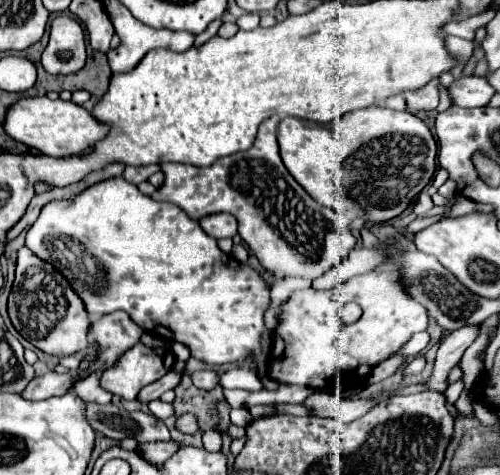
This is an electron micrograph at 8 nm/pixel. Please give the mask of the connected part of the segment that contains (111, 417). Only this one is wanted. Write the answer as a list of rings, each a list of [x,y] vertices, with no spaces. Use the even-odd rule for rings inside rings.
[[[87,403],[87,419],[95,431],[101,431],[115,441],[121,441],[125,437],[133,437],[137,443],[169,441],[169,429],[163,425],[163,421],[143,411],[127,413],[125,409],[111,403]]]

